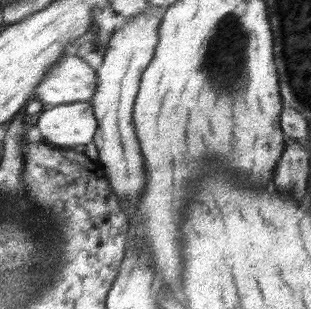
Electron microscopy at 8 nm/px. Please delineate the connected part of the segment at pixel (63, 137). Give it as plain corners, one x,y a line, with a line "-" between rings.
90,101
58,104
40,112
36,122
45,142
60,148
88,144
95,138
98,120

